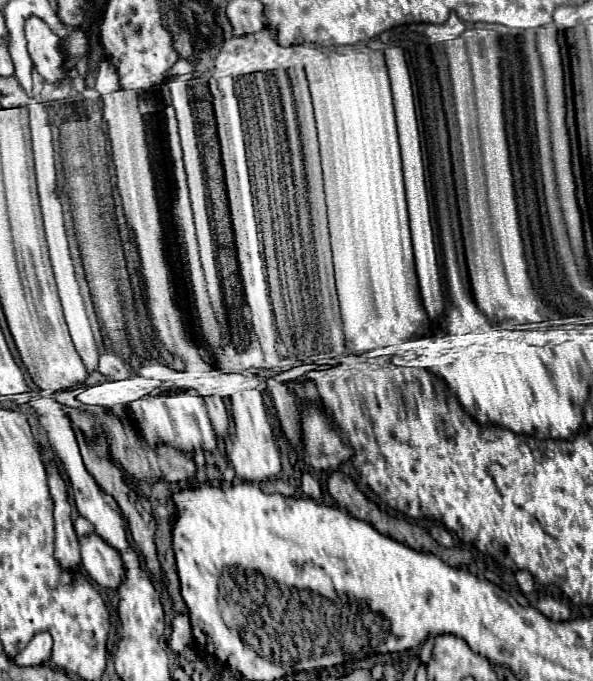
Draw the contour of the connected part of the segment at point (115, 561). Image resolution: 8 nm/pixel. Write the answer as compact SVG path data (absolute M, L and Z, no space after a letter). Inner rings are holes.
M97 534L79 536L81 560L85 572L103 588L117 588L123 580L123 564L117 556L117 550L109 548L105 540Z

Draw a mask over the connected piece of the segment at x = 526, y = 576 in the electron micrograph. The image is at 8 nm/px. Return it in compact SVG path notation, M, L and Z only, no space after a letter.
M519 570L519 572L515 572L515 578L517 578L517 584L523 594L529 594L533 590L533 576L529 572Z

